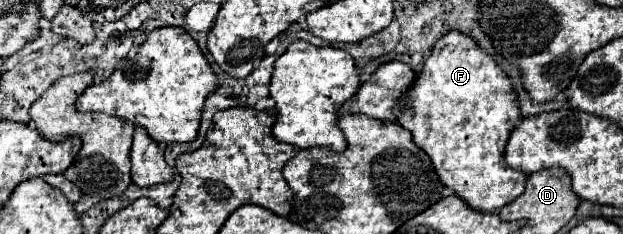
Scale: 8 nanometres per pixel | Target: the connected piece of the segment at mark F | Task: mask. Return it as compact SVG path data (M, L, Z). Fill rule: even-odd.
M454 30L444 34L434 44L430 56L424 60L424 68L416 74L408 92L404 92L404 104L404 108L394 108L396 122L410 130L414 144L428 154L438 180L456 196L460 196L472 210L498 212L504 204L524 192L522 188L526 174L504 166L502 162L508 136L522 120L516 94L512 92L512 84L506 74L494 64L492 56L484 54L470 36Z

